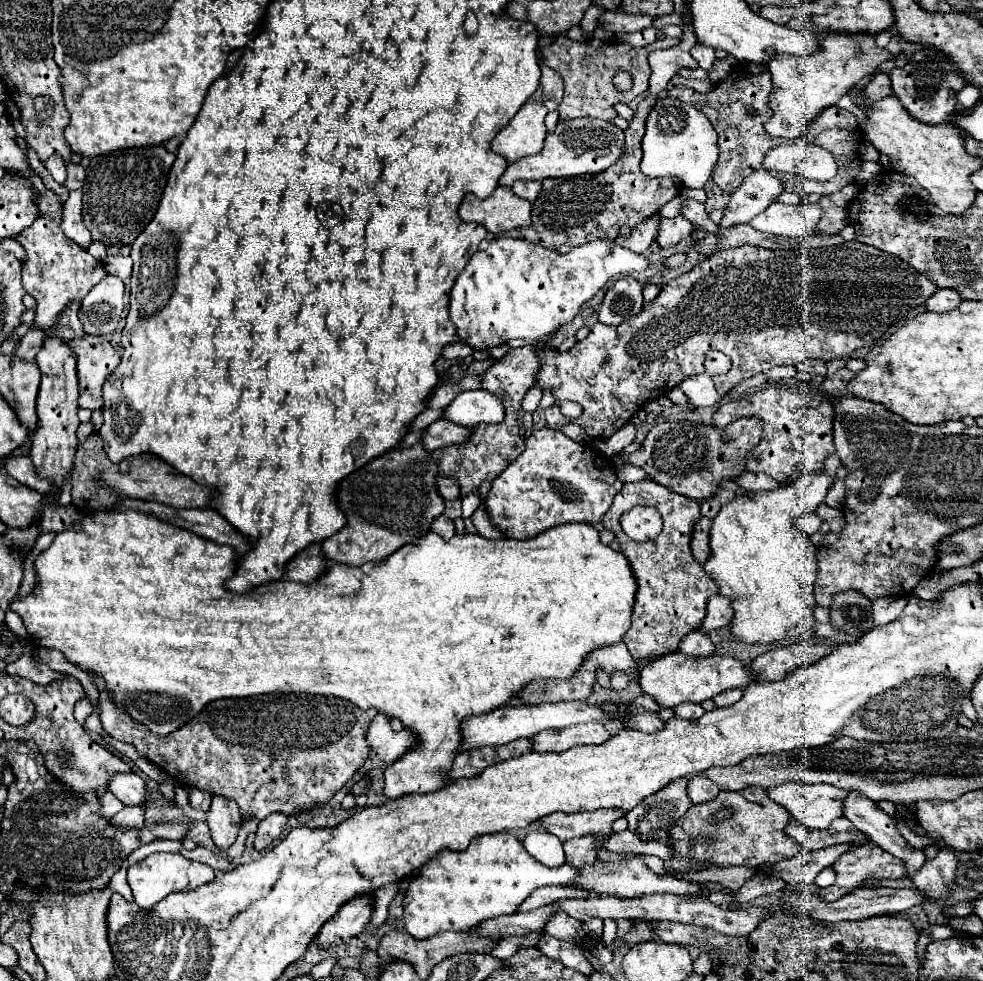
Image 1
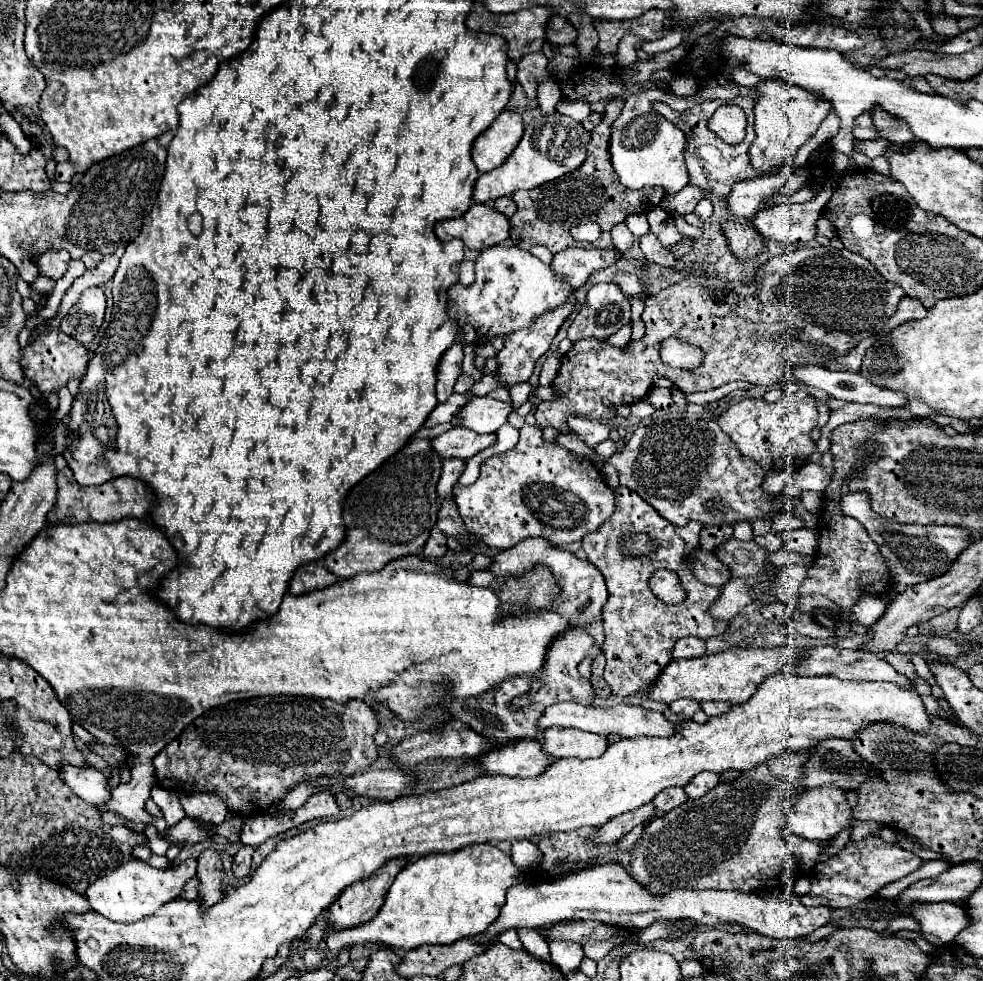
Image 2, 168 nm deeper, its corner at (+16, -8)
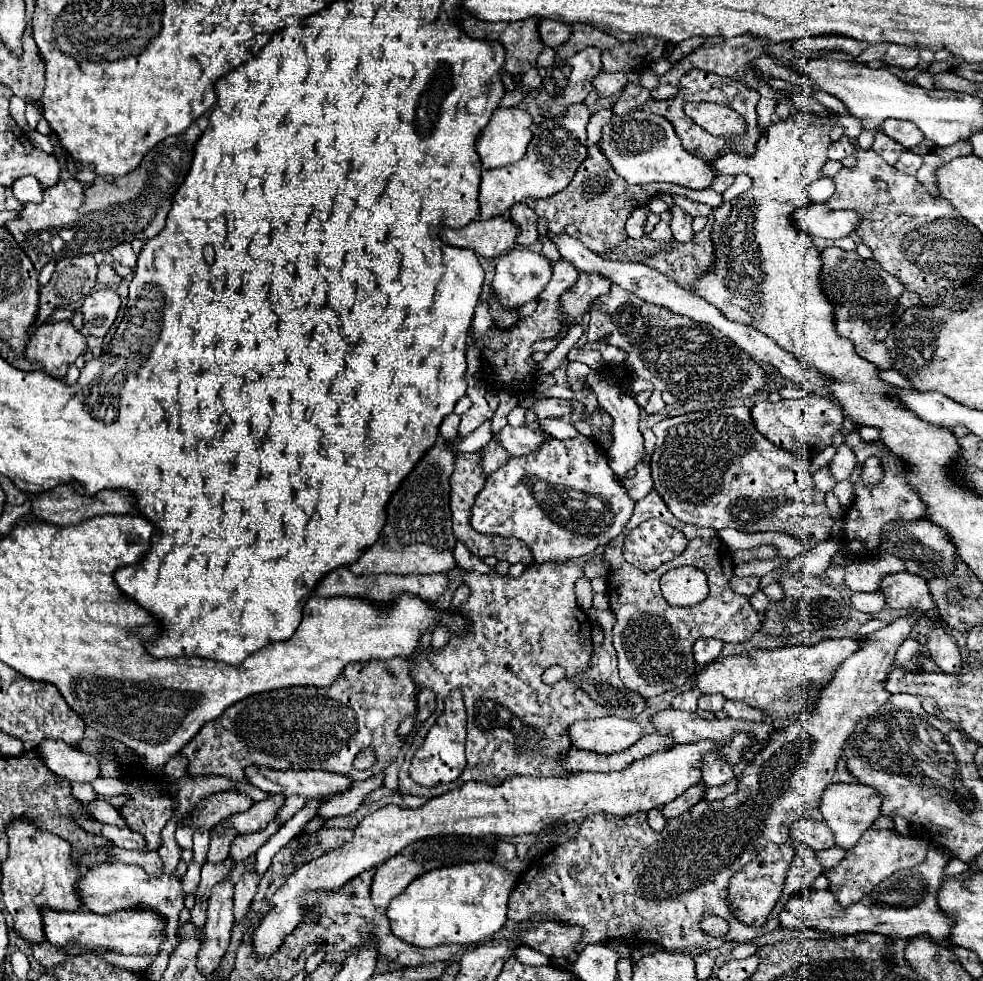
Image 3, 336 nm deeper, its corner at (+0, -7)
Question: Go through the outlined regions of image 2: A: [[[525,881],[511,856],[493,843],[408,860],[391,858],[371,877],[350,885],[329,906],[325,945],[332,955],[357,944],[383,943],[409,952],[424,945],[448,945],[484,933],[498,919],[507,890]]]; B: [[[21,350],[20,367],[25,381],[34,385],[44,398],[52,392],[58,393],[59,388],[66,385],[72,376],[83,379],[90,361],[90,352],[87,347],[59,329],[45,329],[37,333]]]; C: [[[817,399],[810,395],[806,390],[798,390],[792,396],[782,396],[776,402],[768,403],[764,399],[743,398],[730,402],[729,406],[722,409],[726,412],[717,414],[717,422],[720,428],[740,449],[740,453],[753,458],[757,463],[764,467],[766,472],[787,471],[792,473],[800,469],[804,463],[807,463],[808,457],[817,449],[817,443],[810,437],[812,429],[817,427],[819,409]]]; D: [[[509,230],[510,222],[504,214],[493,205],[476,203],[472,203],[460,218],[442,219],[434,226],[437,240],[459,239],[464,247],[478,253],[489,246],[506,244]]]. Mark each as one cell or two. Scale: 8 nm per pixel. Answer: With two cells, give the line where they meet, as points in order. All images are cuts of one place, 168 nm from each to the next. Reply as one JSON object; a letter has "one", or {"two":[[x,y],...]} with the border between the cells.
{"A":{"two":[[408,860],[395,876],[383,902],[370,920],[327,933]]},"B":"one","C":"one","D":"one"}

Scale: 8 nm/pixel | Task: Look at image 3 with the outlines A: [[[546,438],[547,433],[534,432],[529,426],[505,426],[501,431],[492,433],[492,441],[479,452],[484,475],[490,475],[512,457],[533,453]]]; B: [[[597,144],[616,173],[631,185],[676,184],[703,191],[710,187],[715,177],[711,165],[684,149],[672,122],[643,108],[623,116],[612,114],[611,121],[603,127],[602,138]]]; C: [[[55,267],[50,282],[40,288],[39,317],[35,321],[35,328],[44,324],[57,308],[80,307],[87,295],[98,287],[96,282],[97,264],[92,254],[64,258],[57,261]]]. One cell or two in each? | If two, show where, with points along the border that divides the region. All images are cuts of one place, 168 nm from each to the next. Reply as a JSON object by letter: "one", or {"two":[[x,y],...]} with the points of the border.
{"A":{"two":[[492,439],[502,448],[510,458]]},"B":"one","C":"one"}

